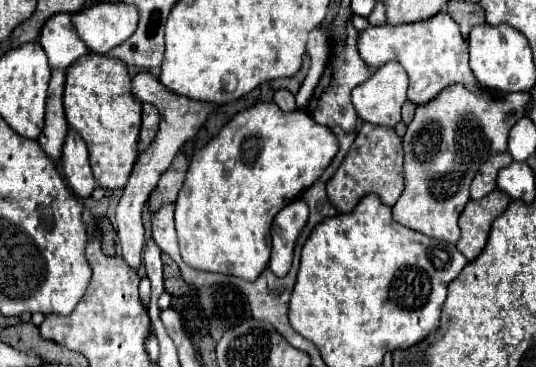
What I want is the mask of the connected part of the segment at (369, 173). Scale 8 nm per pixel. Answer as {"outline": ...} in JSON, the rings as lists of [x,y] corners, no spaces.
{"outline":[[[363,123],[347,157],[335,171],[335,175],[327,181],[329,201],[335,205],[339,213],[349,213],[357,205],[357,201],[365,193],[375,193],[385,205],[395,205],[403,191],[403,151],[401,139],[395,135],[391,127],[375,127],[371,123]]]}

